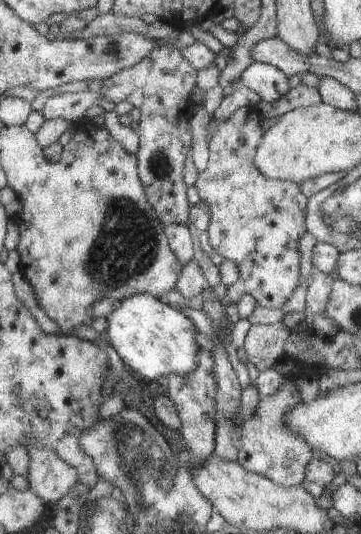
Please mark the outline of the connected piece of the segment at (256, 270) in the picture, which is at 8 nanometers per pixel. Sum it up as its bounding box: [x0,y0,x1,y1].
[195,105,308,310]

